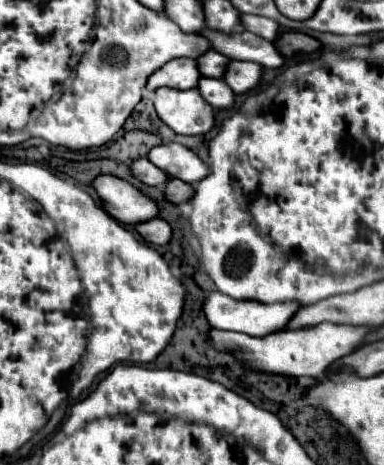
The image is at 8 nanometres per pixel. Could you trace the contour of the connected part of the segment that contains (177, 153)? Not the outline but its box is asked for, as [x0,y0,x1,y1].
[147,142,209,184]

